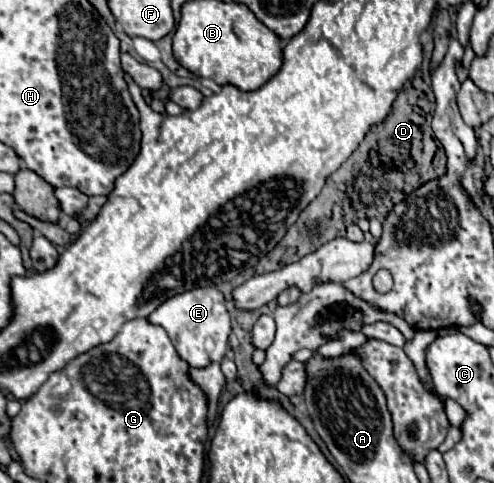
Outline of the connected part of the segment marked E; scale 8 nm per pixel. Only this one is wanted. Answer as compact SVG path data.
M195 288L183 294L177 294L163 302L149 318L151 324L161 326L171 338L175 350L183 360L187 360L193 368L209 366L211 362L219 362L227 352L227 340L231 334L229 312L225 308L223 294L215 288Z

